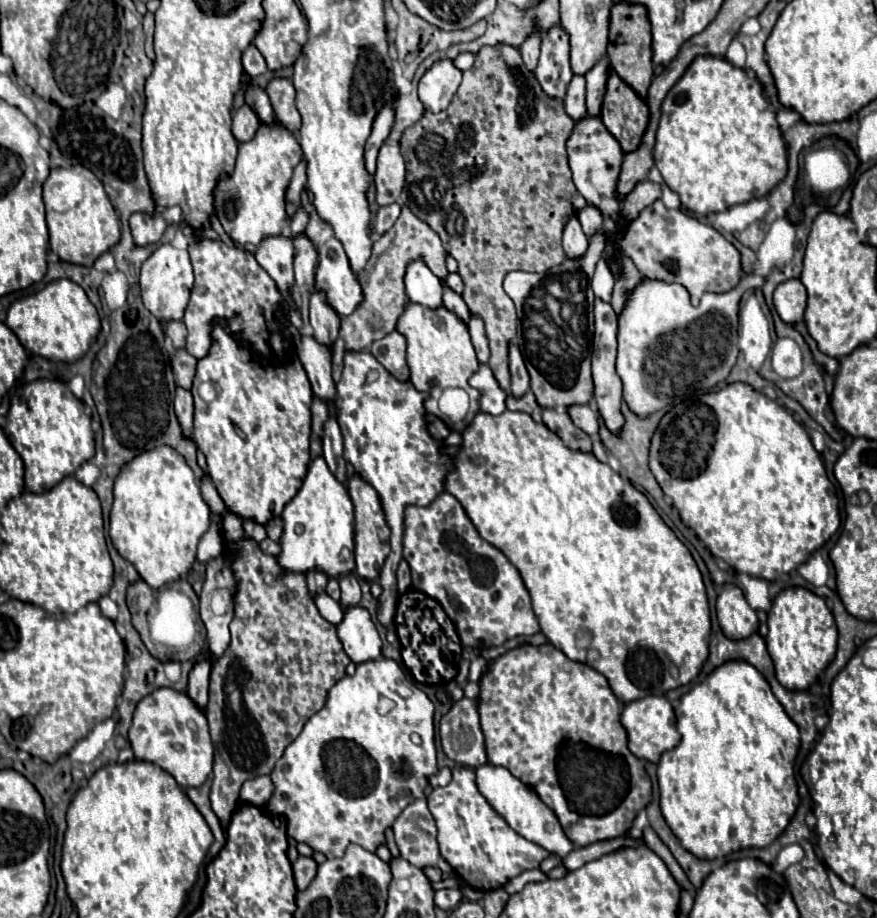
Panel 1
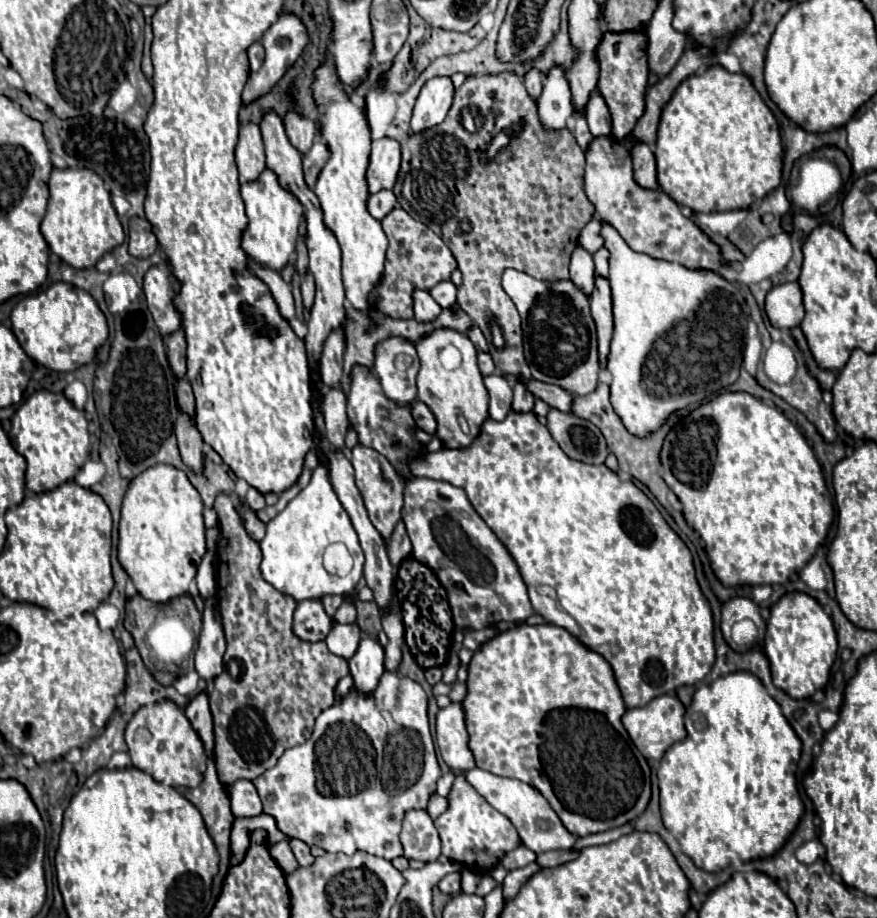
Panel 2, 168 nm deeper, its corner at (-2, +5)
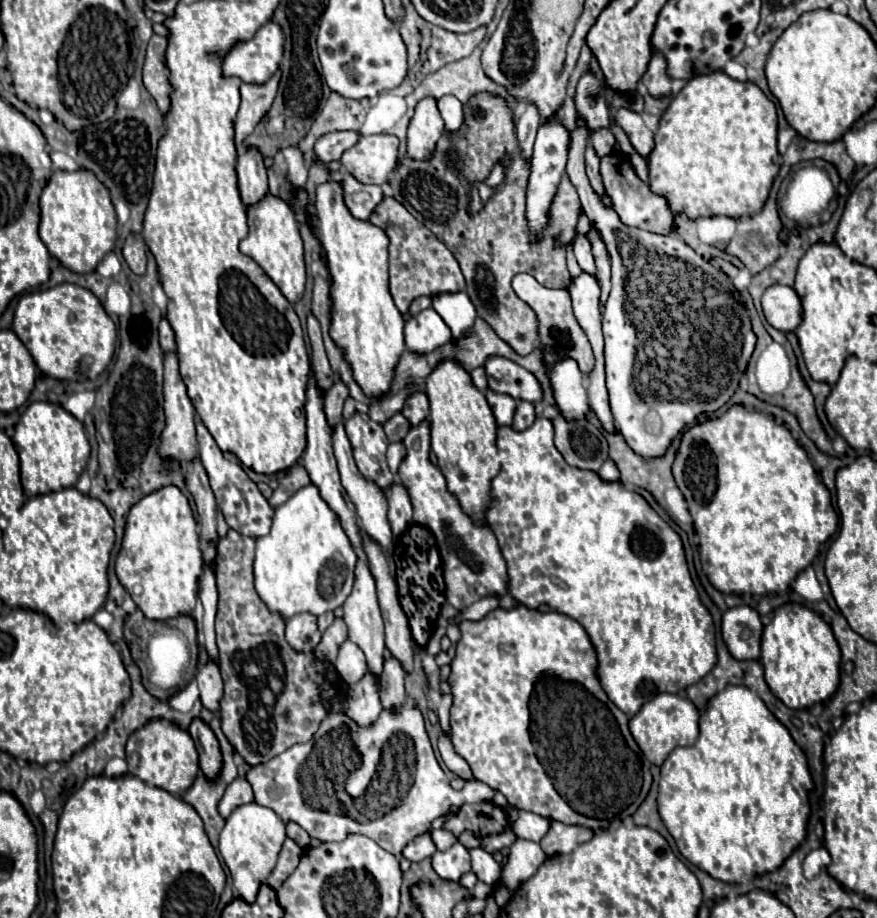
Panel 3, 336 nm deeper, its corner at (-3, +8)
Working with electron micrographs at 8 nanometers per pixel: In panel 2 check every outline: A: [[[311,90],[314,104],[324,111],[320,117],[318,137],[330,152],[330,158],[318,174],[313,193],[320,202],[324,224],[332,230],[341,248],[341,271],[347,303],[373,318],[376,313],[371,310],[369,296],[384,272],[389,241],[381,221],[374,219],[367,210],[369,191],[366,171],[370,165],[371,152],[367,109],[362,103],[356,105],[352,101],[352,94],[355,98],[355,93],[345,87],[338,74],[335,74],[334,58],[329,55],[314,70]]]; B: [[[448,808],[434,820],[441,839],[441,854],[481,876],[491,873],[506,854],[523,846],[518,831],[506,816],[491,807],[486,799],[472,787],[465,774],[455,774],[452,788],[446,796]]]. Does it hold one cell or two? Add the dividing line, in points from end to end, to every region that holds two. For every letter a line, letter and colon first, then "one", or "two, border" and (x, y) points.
A: one
B: one

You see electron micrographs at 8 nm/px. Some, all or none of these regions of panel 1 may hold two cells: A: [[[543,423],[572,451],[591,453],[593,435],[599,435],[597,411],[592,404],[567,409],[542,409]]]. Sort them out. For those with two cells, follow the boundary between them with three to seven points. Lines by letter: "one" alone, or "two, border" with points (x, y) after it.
A: two, border (567, 409), (566, 413), (571, 421), (591, 436)

